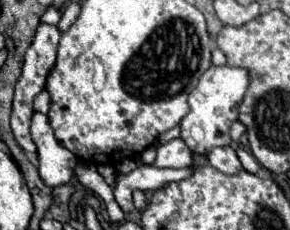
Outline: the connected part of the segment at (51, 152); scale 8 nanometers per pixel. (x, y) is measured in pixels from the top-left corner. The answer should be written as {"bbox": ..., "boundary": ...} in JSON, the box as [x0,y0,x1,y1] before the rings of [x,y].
{"bbox":[32,113,78,187],"boundary":[[[34,113],[32,117],[32,139],[38,147],[38,169],[44,183],[48,183],[48,187],[68,183],[74,175],[78,159],[66,147],[60,145],[44,113]]]}

